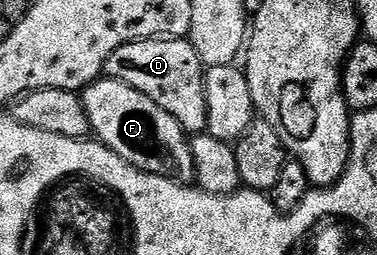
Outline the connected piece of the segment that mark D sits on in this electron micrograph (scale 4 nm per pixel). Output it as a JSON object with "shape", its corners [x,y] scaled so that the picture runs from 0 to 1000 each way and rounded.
{"shape":[[[416,149],[358,157],[353,173],[302,196],[286,231],[284,294],[302,314],[355,337],[366,369],[387,369],[398,400],[419,400],[451,463],[462,463],[501,525],[541,525],[552,510],[552,420],[546,416],[546,259],[525,227],[499,149]]]}

